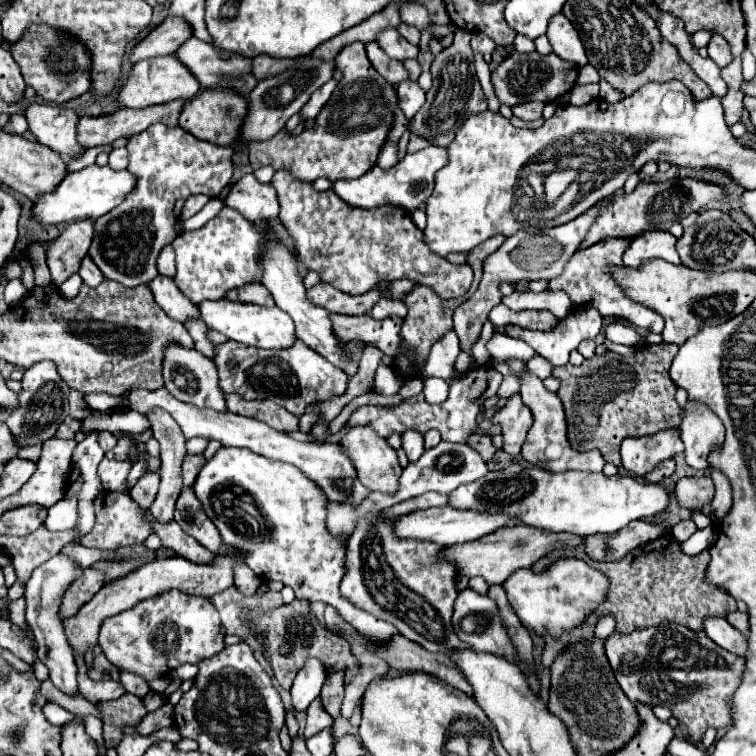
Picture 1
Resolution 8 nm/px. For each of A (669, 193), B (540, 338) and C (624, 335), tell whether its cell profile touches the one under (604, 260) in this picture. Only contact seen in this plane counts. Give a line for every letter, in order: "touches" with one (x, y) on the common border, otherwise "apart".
A: touches (604, 240)
B: touches (594, 306)
C: touches (626, 321)

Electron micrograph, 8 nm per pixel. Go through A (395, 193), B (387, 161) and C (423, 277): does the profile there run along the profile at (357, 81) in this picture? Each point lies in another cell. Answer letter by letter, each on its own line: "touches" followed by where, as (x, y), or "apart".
A: touches (355, 177)
B: touches (379, 152)
C: touches (293, 175)

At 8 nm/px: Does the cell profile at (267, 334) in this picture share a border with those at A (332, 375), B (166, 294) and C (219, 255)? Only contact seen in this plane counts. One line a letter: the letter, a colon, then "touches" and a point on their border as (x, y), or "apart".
A: touches (262, 348)
B: touches (199, 312)
C: touches (211, 300)

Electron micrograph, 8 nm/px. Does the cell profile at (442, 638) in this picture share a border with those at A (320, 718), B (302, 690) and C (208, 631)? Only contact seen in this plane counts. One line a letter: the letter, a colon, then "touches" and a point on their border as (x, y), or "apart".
A: apart
B: apart
C: apart

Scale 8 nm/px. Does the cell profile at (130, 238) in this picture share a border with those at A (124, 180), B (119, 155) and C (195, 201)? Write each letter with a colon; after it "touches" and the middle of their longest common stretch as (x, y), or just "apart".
A: touches (124, 198)
B: touches (128, 156)
C: touches (190, 196)

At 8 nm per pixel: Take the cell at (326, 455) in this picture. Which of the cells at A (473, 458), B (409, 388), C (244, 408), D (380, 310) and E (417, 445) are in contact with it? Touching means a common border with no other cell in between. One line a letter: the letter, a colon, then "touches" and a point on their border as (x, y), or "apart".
A: touches (365, 499)
B: apart
C: touches (257, 420)
D: apart
E: apart

